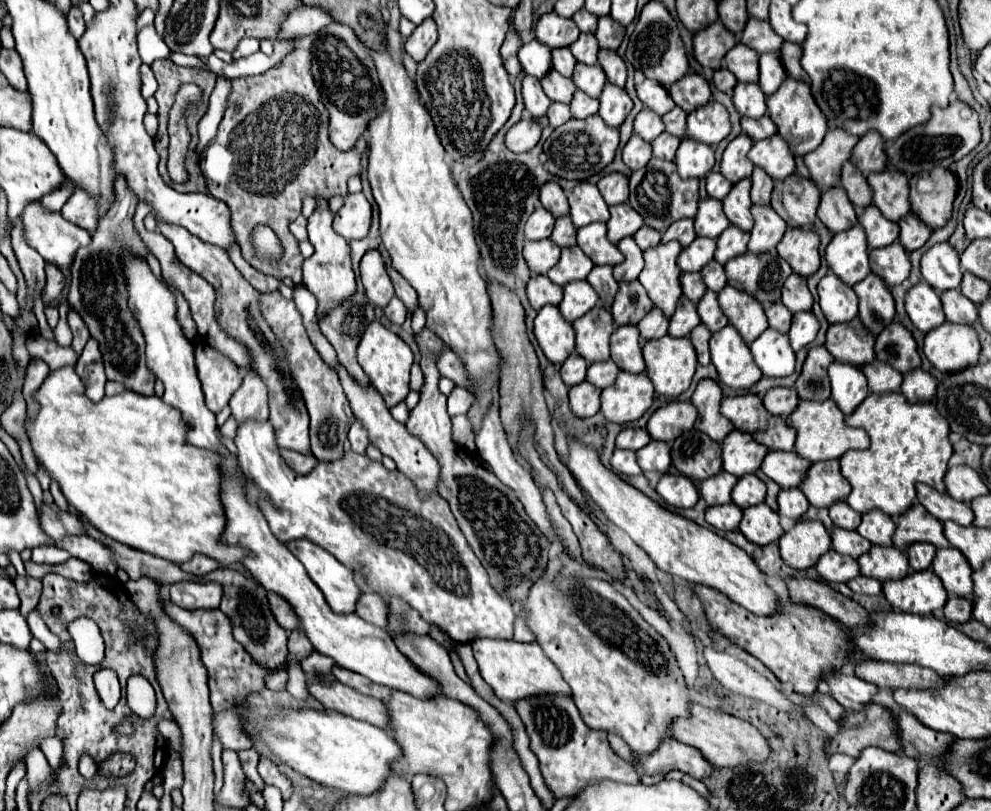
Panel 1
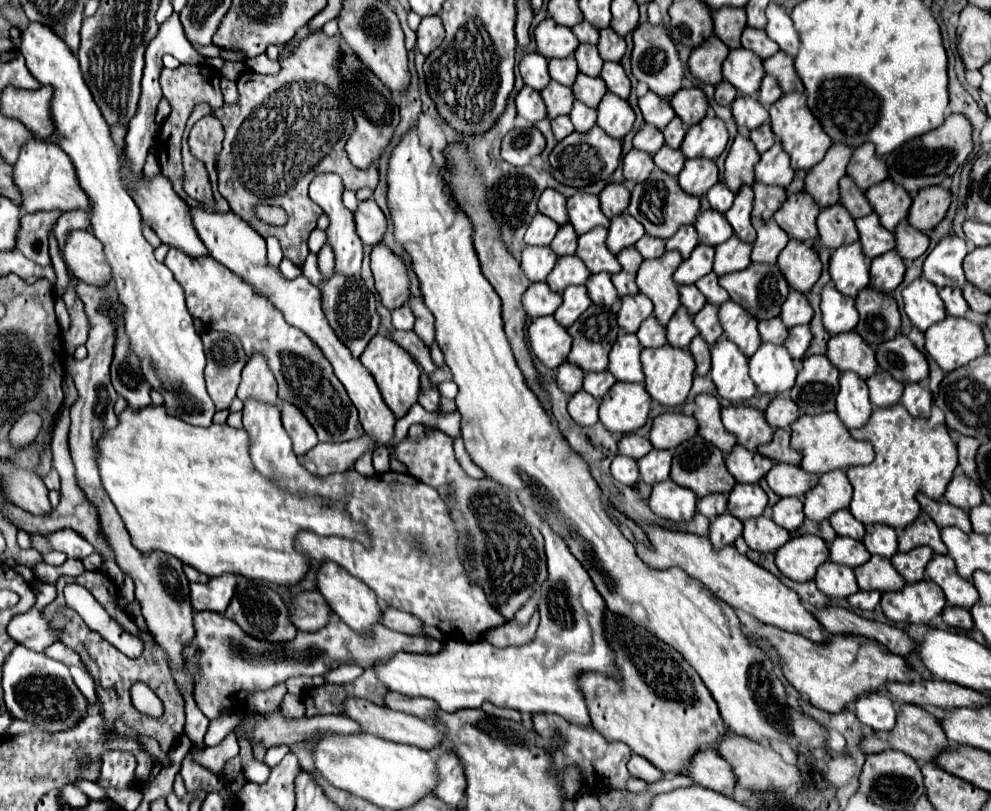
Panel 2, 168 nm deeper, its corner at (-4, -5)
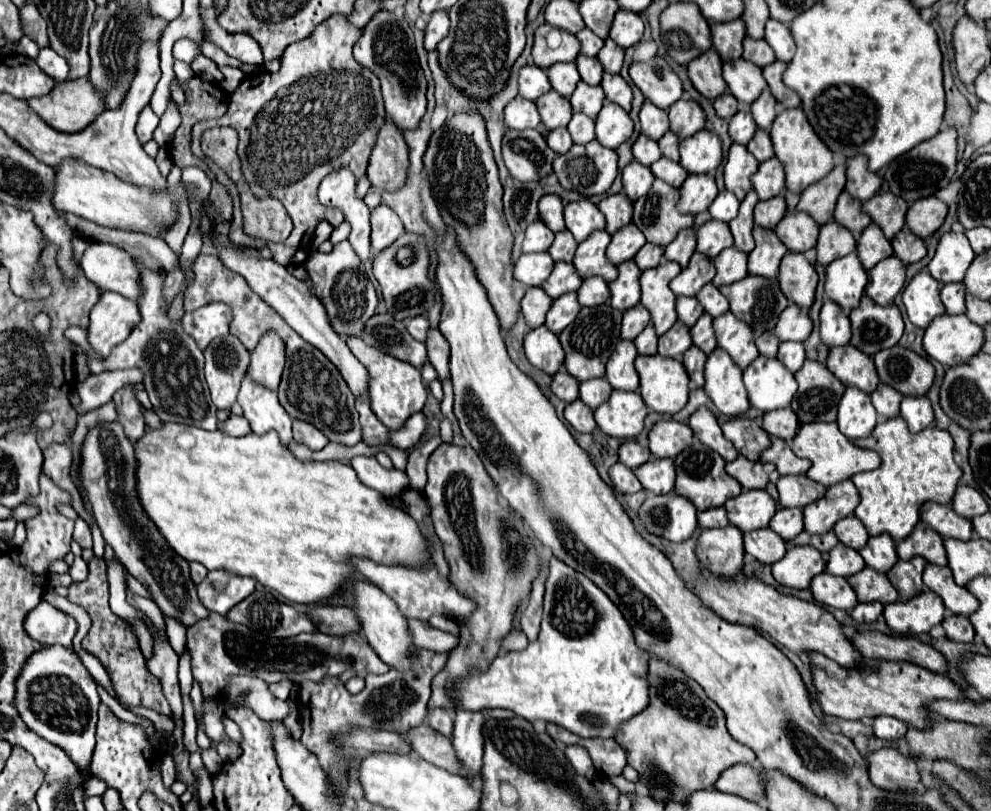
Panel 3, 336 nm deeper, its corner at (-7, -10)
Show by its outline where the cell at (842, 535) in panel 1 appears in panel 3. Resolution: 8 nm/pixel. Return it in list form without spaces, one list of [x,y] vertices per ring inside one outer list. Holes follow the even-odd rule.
[[[839,543],[831,549],[825,571],[831,575],[839,575],[839,577],[851,577],[851,575],[859,573],[863,567],[865,567],[863,557],[859,557],[859,553],[855,549]]]

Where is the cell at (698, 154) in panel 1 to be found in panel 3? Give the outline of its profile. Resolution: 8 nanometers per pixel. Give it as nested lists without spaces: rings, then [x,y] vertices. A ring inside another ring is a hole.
[[[689,175],[679,193],[679,213],[697,215],[709,209],[709,205],[717,197],[717,185],[711,175]]]

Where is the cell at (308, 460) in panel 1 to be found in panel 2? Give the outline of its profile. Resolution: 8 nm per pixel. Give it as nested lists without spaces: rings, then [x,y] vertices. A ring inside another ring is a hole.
[[[368,436],[350,442],[316,444],[316,448],[312,448],[302,456],[302,466],[314,476],[328,476],[340,470],[348,470],[350,464],[356,462],[360,454],[374,448],[376,444]]]

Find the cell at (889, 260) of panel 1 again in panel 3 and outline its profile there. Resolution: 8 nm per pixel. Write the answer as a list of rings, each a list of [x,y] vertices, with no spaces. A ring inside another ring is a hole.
[[[893,255],[883,261],[879,261],[871,271],[867,271],[869,281],[865,287],[865,293],[877,303],[877,305],[891,305],[895,295],[901,291],[905,283],[905,265]]]

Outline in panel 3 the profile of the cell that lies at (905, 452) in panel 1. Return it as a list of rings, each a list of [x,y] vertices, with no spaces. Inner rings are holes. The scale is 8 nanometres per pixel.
[[[893,417],[891,421],[879,423],[871,437],[857,439],[855,445],[871,449],[881,457],[879,469],[851,477],[861,497],[855,517],[863,521],[869,535],[881,535],[887,531],[895,541],[901,541],[917,525],[919,507],[925,501],[951,503],[957,481],[961,479],[961,469],[953,461],[953,439],[947,431],[927,427],[913,435],[903,417]]]

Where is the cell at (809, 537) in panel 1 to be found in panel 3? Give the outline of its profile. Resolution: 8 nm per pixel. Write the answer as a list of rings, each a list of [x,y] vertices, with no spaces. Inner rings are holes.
[[[789,547],[785,557],[773,563],[773,577],[779,585],[791,589],[807,589],[811,579],[825,571],[825,561],[815,547]]]

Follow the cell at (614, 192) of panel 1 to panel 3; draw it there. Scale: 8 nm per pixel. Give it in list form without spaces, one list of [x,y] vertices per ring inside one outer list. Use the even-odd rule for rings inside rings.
[[[617,193],[617,195],[609,195],[599,203],[601,213],[607,219],[607,227],[605,231],[609,235],[613,235],[615,231],[619,231],[621,227],[631,223],[631,215],[633,215],[633,203],[629,201],[629,197],[625,193]]]

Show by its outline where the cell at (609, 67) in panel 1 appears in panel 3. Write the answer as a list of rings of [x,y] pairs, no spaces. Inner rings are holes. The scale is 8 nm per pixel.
[[[603,73],[603,81],[601,87],[605,91],[605,99],[611,103],[617,103],[619,107],[623,107],[625,111],[631,109],[631,87],[625,83],[625,79],[621,75],[611,75],[611,73]]]

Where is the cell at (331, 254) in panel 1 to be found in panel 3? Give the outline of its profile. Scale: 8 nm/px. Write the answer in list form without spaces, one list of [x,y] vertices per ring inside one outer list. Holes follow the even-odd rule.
[[[337,169],[329,173],[319,187],[319,201],[329,207],[337,207],[345,213],[345,219],[351,223],[349,243],[355,253],[365,261],[369,257],[369,207],[357,195],[357,179],[351,169]]]

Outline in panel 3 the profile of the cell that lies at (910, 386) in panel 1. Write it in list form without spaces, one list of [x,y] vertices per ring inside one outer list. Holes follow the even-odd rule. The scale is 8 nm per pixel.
[[[905,397],[901,401],[901,417],[907,421],[911,433],[919,433],[921,429],[933,423],[933,409],[927,397]]]

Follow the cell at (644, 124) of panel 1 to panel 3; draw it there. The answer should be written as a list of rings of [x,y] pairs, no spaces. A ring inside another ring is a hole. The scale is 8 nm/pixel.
[[[639,135],[639,139],[633,143],[633,157],[637,163],[649,167],[657,159],[661,159],[661,151],[659,151],[657,141],[651,141],[649,137]]]

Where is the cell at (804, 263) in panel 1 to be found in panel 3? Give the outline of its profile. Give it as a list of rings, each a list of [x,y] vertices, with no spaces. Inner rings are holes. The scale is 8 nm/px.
[[[787,253],[781,259],[779,287],[789,301],[799,305],[799,309],[809,309],[813,305],[817,281],[817,273],[803,253]]]

